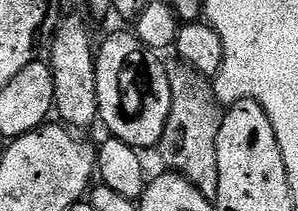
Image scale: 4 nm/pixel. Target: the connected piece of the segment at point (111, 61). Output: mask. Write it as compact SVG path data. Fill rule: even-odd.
M133 33L127 35L111 35L103 44L98 44L95 53L95 80L97 81L97 105L99 106L100 124L104 123L108 127L110 134L116 139L125 141L125 145L134 147L136 149L144 149L143 147L151 147L151 149L158 148L161 137L165 133L165 121L169 121L169 109L171 108L171 90L169 89L169 73L167 72L167 63L164 62L156 52L149 50L146 45Z

